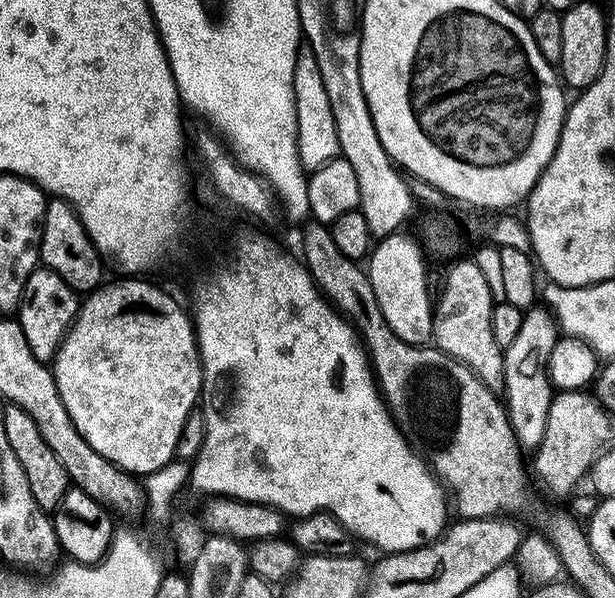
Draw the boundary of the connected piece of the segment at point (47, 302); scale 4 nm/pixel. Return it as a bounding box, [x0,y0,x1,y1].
[18,268,81,363]

